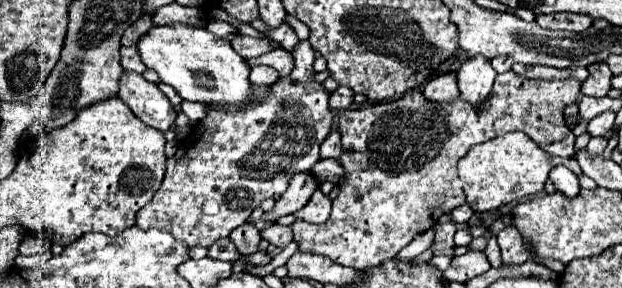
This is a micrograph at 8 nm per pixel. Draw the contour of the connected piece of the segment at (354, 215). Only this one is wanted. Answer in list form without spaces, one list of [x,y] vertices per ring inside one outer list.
[[[506,71],[496,75],[492,93],[480,107],[460,97],[438,103],[426,99],[422,91],[412,91],[396,101],[344,109],[338,119],[344,181],[338,185],[340,193],[332,201],[332,215],[324,225],[304,221],[292,225],[300,251],[324,255],[360,271],[398,255],[416,235],[466,203],[456,163],[470,147],[502,133],[524,131],[540,149],[574,157],[576,137],[564,125],[564,107],[578,95],[576,79],[534,81]]]

